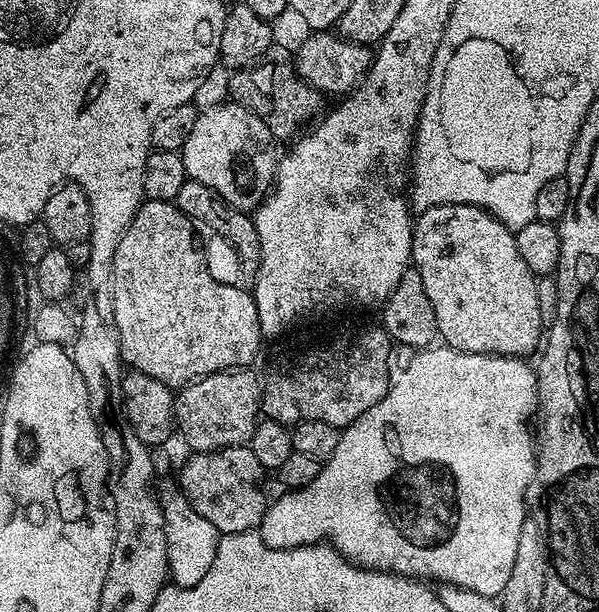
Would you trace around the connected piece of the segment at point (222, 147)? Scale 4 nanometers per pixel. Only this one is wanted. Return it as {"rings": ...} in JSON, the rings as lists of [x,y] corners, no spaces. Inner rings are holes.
{"rings":[[[226,102],[200,110],[181,152],[183,164],[188,179],[209,185],[228,205],[251,213],[266,199],[274,184],[277,155],[271,152],[273,140],[265,121],[239,103]]]}

